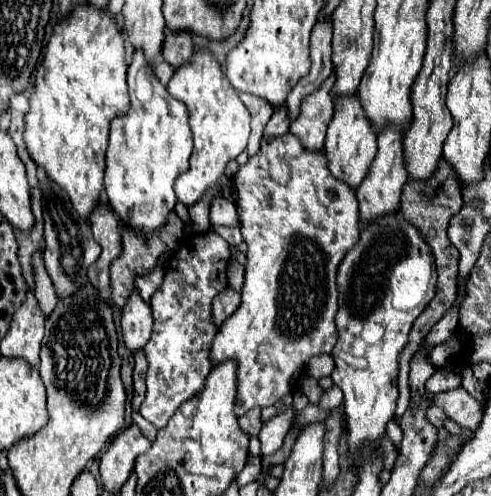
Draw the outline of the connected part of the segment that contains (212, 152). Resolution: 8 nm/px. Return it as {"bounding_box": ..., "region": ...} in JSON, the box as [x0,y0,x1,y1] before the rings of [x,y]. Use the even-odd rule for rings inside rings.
{"bounding_box":[167,52,249,206],"region":[[[195,52],[193,62],[189,66],[179,68],[167,90],[173,98],[183,102],[189,112],[191,132],[193,132],[193,154],[191,166],[185,174],[175,182],[177,200],[185,206],[193,206],[199,202],[209,190],[217,190],[219,178],[225,174],[225,168],[231,160],[235,160],[247,146],[249,138],[249,112],[239,100],[235,88],[229,84],[225,72],[219,62],[209,52]]]}

